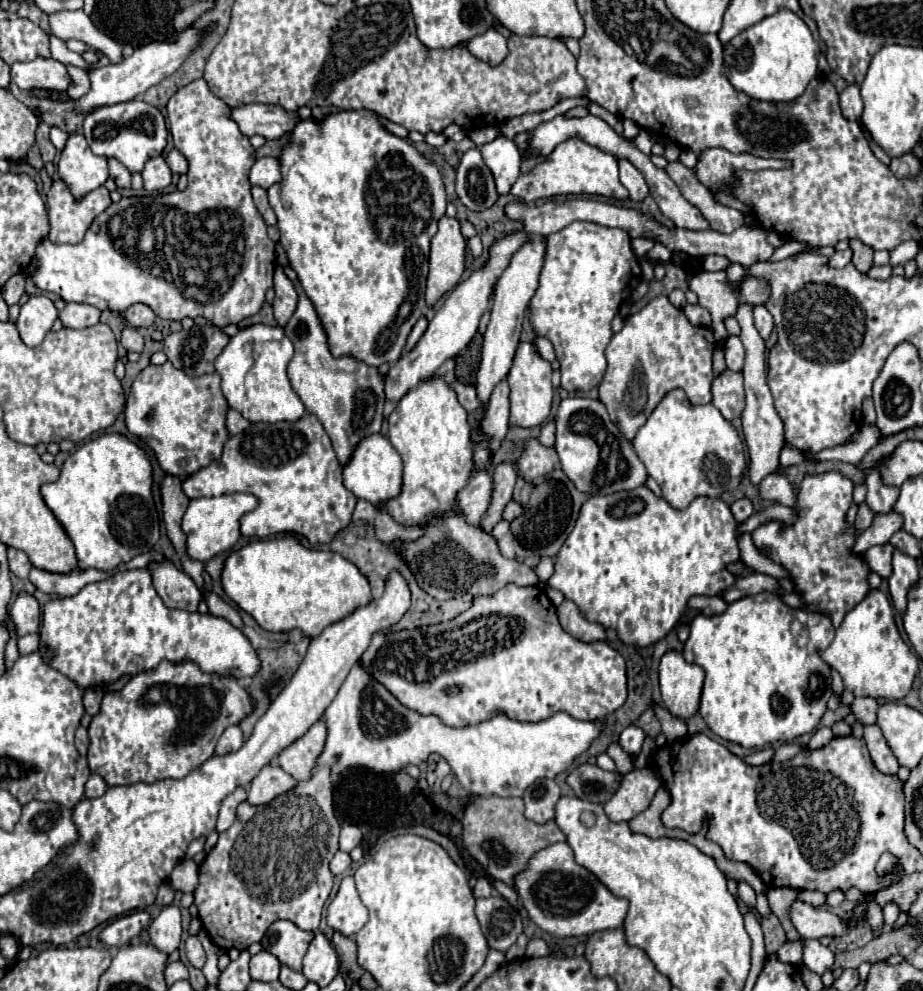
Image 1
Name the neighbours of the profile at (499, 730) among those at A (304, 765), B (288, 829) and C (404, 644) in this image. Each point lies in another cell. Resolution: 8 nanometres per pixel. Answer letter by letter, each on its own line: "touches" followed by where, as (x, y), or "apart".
A: touches (325, 740)
B: touches (328, 768)
C: touches (473, 724)

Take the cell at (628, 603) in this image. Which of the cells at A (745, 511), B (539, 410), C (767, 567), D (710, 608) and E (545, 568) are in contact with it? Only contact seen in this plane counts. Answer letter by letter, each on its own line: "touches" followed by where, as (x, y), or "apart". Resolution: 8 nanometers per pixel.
A: touches (736, 519)
B: apart
C: touches (737, 543)
D: touches (699, 595)
E: touches (553, 572)

